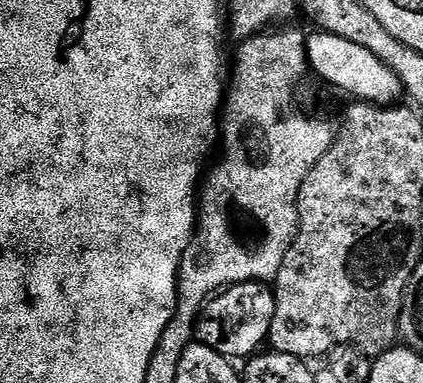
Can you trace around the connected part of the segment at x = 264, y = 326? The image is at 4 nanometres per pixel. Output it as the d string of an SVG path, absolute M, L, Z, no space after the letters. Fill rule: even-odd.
M246 282L228 286L210 305L205 346L232 360L246 360L262 351L271 337L275 315L275 292L268 283ZM240 358L240 359L239 359Z

